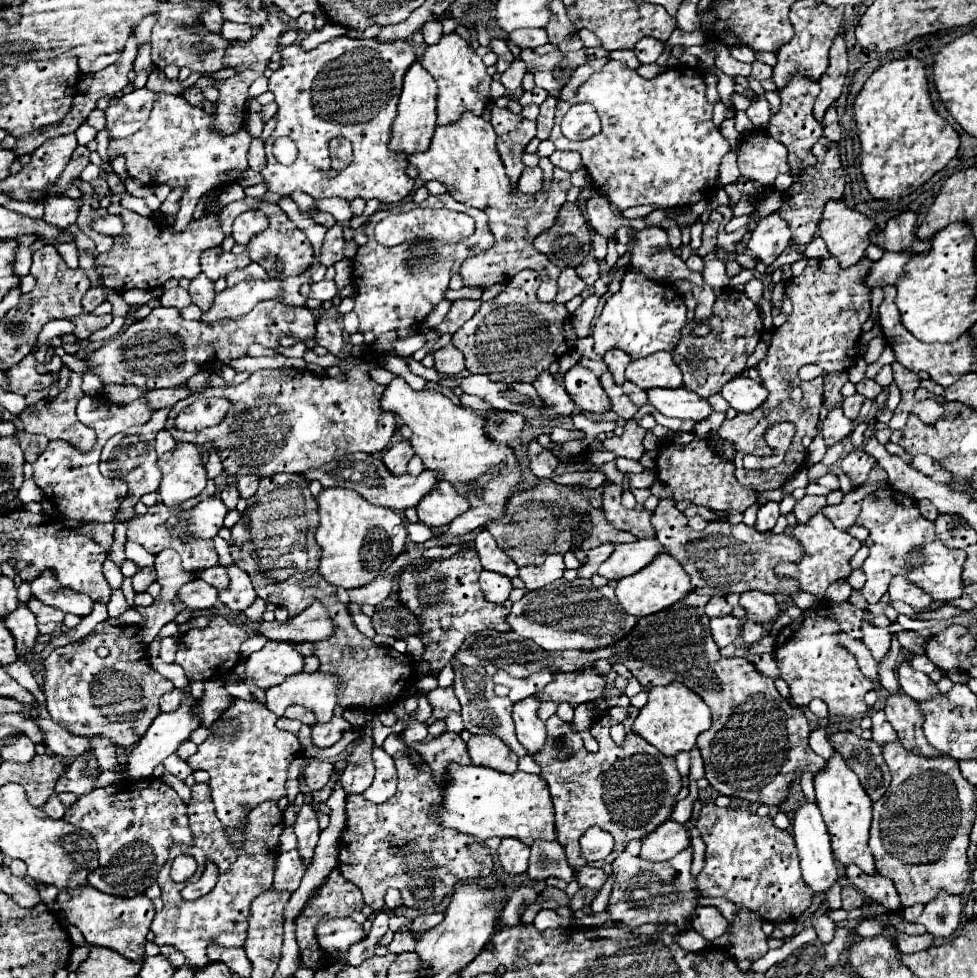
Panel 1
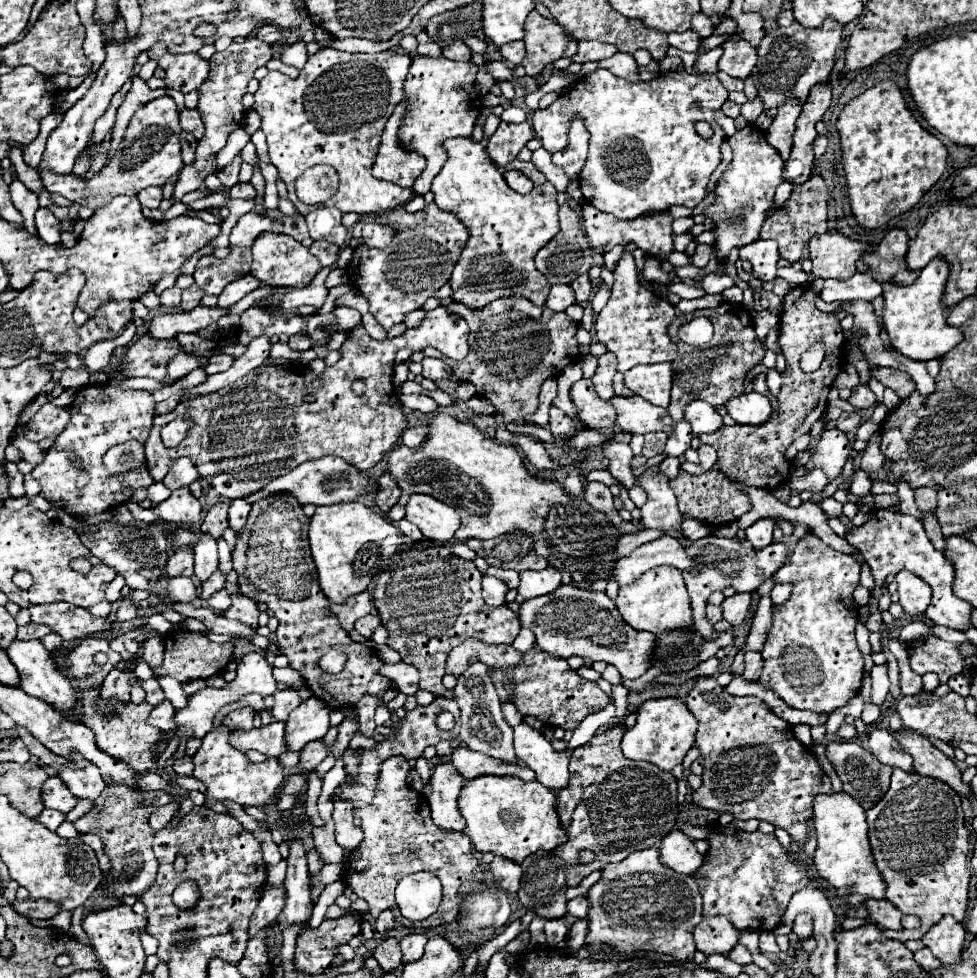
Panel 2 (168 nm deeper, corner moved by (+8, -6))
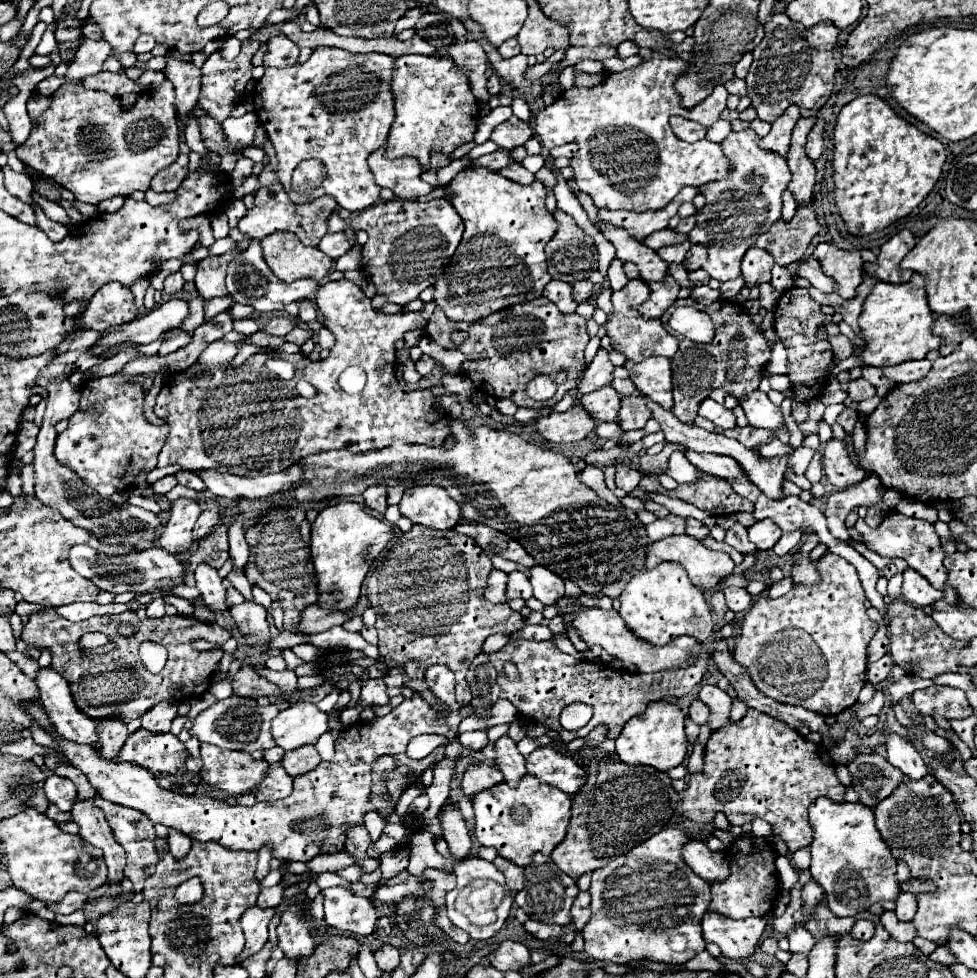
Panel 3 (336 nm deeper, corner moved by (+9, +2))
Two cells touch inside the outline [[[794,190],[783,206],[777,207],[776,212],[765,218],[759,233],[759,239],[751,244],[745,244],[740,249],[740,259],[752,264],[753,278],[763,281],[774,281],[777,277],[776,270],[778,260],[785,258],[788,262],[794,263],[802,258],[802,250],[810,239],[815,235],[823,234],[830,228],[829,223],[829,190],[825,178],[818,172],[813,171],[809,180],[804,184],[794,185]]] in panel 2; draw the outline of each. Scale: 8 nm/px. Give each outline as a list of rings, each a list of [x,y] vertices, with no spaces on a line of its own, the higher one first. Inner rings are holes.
[[[813,171],[809,180],[804,184],[794,185],[794,190],[783,206],[777,207],[776,212],[765,218],[759,233],[759,239],[772,239],[778,243],[779,255],[788,262],[794,263],[802,258],[802,250],[815,235],[823,234],[830,228],[829,223],[829,190],[825,178]]]
[[[758,239],[751,244],[745,244],[740,249],[740,259],[752,264],[753,278],[763,281],[774,281],[777,277],[776,270],[779,255],[778,243],[772,239]]]

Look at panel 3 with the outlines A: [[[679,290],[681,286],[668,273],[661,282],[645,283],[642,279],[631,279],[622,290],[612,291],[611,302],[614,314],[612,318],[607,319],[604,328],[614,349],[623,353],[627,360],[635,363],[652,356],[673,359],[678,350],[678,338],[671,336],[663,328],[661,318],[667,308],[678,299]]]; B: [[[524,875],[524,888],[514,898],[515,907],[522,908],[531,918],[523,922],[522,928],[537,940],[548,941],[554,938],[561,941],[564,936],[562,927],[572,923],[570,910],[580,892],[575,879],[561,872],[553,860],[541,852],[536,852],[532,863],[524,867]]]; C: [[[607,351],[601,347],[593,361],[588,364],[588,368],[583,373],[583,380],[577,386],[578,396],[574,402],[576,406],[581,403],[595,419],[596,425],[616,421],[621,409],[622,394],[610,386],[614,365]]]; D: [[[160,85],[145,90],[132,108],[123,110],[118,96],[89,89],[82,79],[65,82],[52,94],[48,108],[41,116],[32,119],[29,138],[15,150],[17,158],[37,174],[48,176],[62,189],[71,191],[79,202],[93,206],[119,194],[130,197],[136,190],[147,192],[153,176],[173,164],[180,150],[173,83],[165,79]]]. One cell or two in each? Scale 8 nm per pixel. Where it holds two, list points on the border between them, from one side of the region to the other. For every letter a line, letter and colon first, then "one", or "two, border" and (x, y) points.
A: two, border (648, 283), (649, 295), (639, 306), (638, 311), (648, 319), (660, 319)
B: two, border (530, 919), (542, 923), (556, 923), (561, 927)
C: two, border (609, 386), (605, 385), (592, 392), (585, 393), (579, 399), (580, 402)
D: one

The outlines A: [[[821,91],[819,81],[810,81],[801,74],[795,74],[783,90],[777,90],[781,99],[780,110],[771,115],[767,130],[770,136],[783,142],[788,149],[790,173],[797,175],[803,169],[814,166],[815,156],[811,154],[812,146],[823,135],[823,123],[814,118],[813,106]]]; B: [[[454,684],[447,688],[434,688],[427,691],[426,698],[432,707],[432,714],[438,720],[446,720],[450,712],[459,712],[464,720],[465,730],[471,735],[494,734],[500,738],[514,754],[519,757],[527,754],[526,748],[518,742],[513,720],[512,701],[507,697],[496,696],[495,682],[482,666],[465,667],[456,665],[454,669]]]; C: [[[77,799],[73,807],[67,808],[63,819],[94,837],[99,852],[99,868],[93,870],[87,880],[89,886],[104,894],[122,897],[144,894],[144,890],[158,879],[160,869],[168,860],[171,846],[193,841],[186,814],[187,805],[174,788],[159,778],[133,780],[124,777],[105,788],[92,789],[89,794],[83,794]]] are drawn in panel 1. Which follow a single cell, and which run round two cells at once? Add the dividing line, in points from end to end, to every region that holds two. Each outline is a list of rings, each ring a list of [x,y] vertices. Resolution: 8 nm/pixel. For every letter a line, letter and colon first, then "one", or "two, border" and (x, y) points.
A: one
B: two, border (453, 685), (453, 691), (458, 698), (461, 712)
C: one

